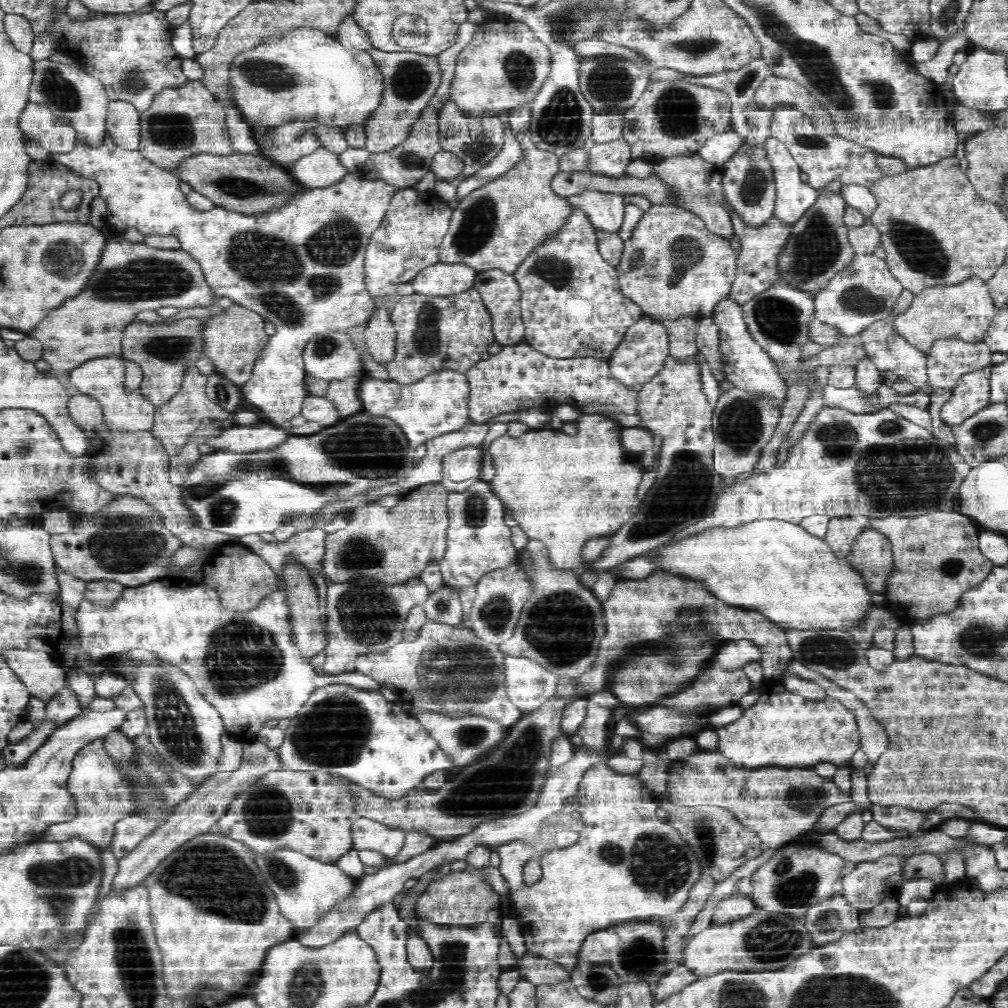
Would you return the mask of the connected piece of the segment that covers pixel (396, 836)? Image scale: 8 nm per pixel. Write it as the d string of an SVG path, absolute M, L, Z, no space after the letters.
M358 817L351 826L352 850L371 850L386 859L394 859L404 848L408 831L366 817Z

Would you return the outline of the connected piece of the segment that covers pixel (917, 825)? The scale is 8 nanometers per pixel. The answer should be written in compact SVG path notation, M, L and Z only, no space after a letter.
M876 805L872 810L874 820L889 828L901 828L900 834L913 833L924 827L921 811L913 811L904 807Z

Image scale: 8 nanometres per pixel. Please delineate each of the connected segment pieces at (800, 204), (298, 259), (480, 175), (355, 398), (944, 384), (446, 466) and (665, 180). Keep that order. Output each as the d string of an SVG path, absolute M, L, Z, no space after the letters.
M768 136L761 145L765 162L769 164L772 171L773 183L776 196L774 201L774 219L784 225L792 225L798 221L798 218L812 207L818 196L817 188L812 187L810 183L802 182L802 169L790 154L790 151L775 138Z
M110 135L107 136L106 141L100 148L88 148L83 144L79 144L70 152L64 154L53 153L50 155L50 158L63 164L70 171L75 172L80 176L95 180L100 185L100 198L104 201L104 205L106 205L106 214L103 218L102 230L108 237L122 237L130 230L138 231L138 233L142 234L146 239L152 236L175 237L182 244L182 250L192 253L192 255L196 257L196 260L200 261L208 283L214 288L214 291L216 291L216 298L219 299L222 296L229 297L234 302L238 301L238 303L254 309L254 311L259 312L268 322L272 322L276 327L276 333L269 338L268 345L254 363L250 380L240 389L241 398L246 400L252 409L258 410L260 414L263 414L263 420L282 427L286 425L291 418L294 418L294 416L301 413L302 401L304 400L304 397L308 395L303 387L303 378L305 377L303 351L314 336L322 333L325 330L324 328L331 328L330 330L336 330L336 328L338 328L338 330L342 330L342 328L350 328L350 326L367 325L372 319L372 316L374 316L374 312L378 310L376 302L374 302L374 299L368 294L365 287L363 256L372 234L374 234L380 224L384 221L384 216L386 212L388 212L394 194L402 189L398 185L390 184L388 181L382 179L366 180L356 172L352 172L351 174L348 174L344 180L340 180L339 183L333 183L332 186L316 189L308 188L306 194L298 196L292 205L289 205L283 210L275 210L274 213L269 213L267 216L256 217L229 212L228 209L218 206L208 209L207 211L201 211L200 209L190 207L185 195L179 189L178 177L173 172L166 171L163 168L148 162L139 151L128 150L118 146Z
M509 111L500 112L500 118L503 122L503 145L501 151L490 162L483 164L475 173L462 176L460 182L455 186L455 193L452 203L460 203L465 196L476 190L484 183L491 181L494 177L500 176L500 173L507 171L516 159L519 159L521 150L517 146L514 129L510 125Z
M362 375L330 381L330 390L326 392L325 396L334 404L341 420L345 419L346 416L352 416L364 411L360 390L362 390L362 382L366 378L365 375Z
M938 342L926 360L927 379L936 388L954 389L965 372L994 365L992 354L985 343Z
M462 448L449 452L442 461L443 478L452 482L464 482L479 478L482 466L481 448Z
M699 151L689 154L671 154L652 167L652 176L665 188L667 204L694 214L704 222L708 232L724 239L731 246L737 240L733 226L733 214L729 209L724 188L727 168L721 163L710 163Z

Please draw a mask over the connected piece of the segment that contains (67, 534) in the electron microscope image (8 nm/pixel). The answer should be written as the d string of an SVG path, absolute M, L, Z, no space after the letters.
M112 495L107 503L95 511L74 511L69 513L69 529L63 533L49 533L51 549L58 568L86 583L109 580L128 587L145 585L154 580L169 580L165 570L168 557L181 546L179 540L168 532L161 523L160 515L141 498L132 495Z

